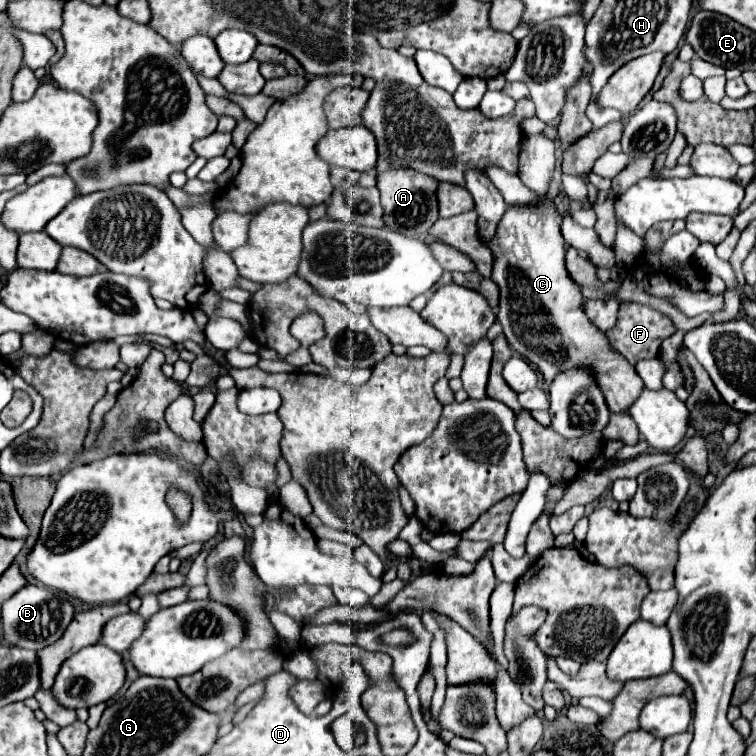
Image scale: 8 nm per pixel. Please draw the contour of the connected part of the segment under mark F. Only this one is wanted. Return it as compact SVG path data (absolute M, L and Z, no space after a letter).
M630 302L630 304L620 306L616 328L612 328L612 332L608 332L606 336L608 336L610 348L616 350L618 354L622 354L632 366L636 366L636 362L640 362L644 358L656 358L662 340L672 336L674 332L676 332L676 326L672 324L672 320L666 314L654 310L646 304Z

